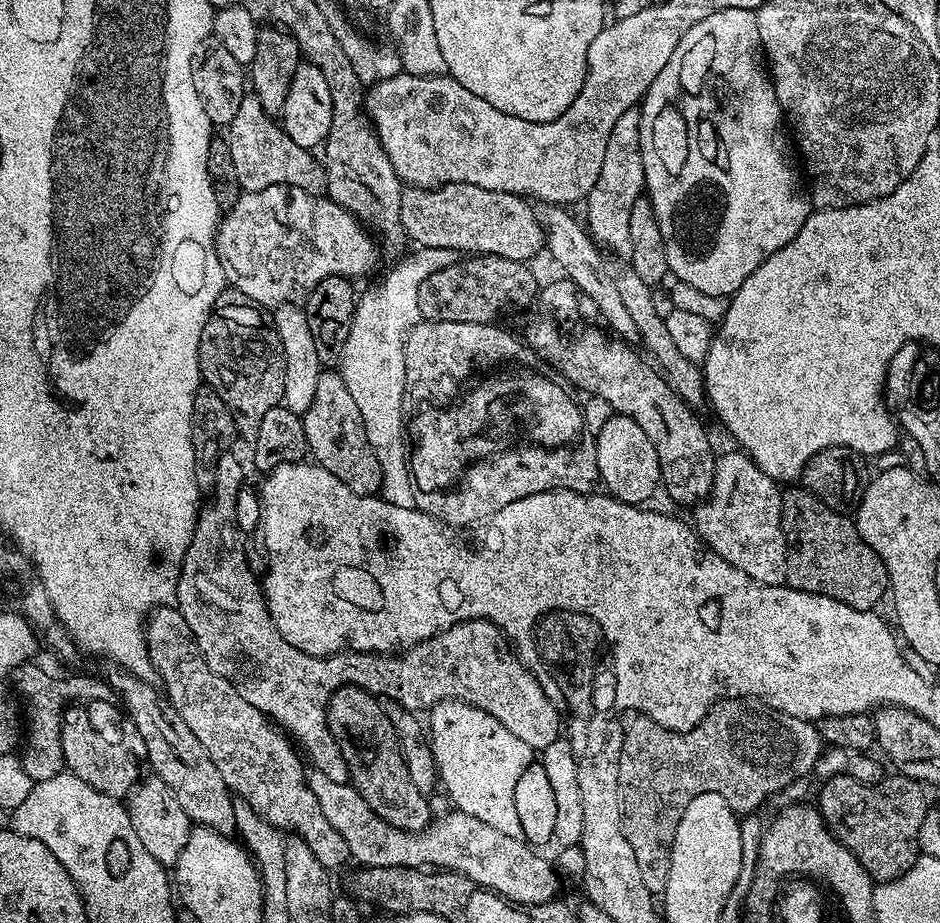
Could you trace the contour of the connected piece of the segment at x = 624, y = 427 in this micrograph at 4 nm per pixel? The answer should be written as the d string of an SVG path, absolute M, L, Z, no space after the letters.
M612 414L609 417L609 420L597 432L594 432L597 448L597 464L600 471L599 483L603 487L608 487L605 489L615 496L617 500L637 506L647 505L649 503L647 500L655 494L656 488L658 492L658 489L661 487L658 450L654 450L654 442L650 442L650 438L646 438L645 432L642 431L642 426L638 426L638 422L634 422L634 418L619 414Z

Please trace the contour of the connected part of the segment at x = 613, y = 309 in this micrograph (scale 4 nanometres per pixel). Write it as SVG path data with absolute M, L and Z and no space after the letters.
M540 204L536 208L536 217L544 225L546 231L544 242L550 254L554 254L555 260L563 265L567 279L572 281L580 296L591 297L600 311L599 319L605 321L613 328L615 335L625 342L639 341L638 326L634 324L634 318L626 310L617 287L614 286L612 275L608 273L605 261L600 261L601 249L595 240L588 235L588 229L571 216L567 207L558 204Z

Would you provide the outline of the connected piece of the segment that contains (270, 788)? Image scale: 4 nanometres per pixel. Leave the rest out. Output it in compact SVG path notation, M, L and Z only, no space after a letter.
M165 606L147 613L144 641L164 695L174 710L182 714L182 722L194 730L194 738L206 746L206 754L210 754L214 766L218 766L218 774L222 774L229 792L245 800L254 808L254 814L274 827L292 828L288 830L306 842L324 868L335 870L349 863L342 834L330 826L326 814L322 814L322 806L318 806L308 788L305 761L283 731L273 727L267 717L250 706L226 678L210 671L180 609Z

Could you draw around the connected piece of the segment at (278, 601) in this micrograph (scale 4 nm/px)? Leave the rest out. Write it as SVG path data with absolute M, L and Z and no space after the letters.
M301 462L299 464L283 464L267 473L264 480L258 484L260 500L260 524L264 527L264 552L268 555L268 573L262 576L264 601L268 607L270 618L290 642L298 650L311 656L333 656L336 652L351 650L353 652L375 652L377 654L400 654L436 636L442 629L463 620L484 620L484 527L475 530L457 530L440 523L435 516L419 507L407 508L394 506L386 502L379 495L363 496L354 494L350 486L346 486L330 470L326 470L315 462Z

